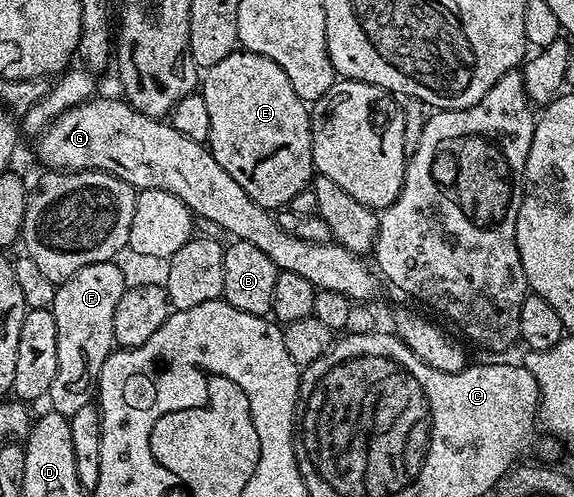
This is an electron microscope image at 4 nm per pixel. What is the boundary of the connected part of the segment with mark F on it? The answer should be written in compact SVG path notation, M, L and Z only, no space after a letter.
M118 261L98 262L81 268L69 280L58 283L55 287L55 299L50 311L57 324L57 376L53 376L53 384L49 388L47 398L51 402L50 409L54 413L65 416L68 420L73 412L92 405L99 385L99 373L117 343L113 336L113 316L117 313L117 300L121 300L125 289L123 270L118 266Z

